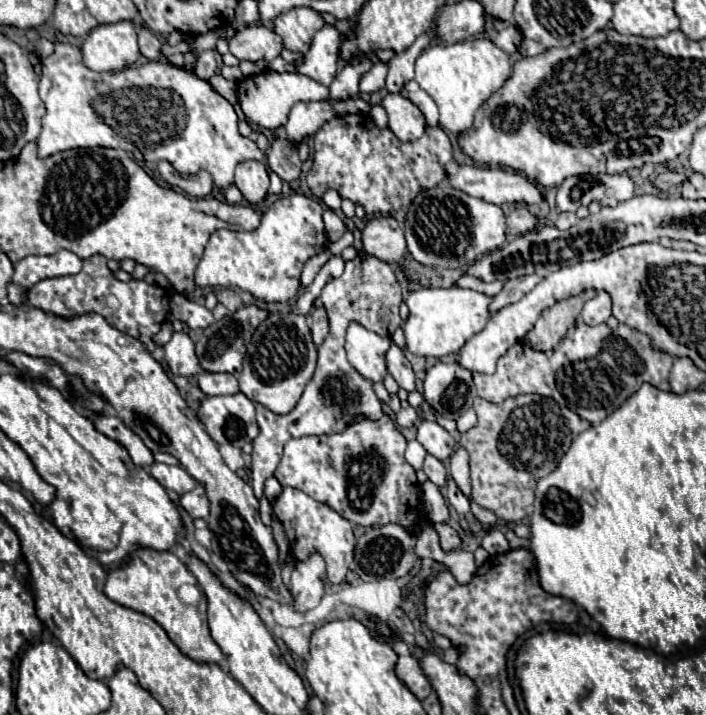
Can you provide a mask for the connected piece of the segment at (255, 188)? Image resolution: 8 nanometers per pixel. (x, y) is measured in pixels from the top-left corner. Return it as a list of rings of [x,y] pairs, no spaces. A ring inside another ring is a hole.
[[[243,160],[235,168],[235,186],[243,192],[249,204],[257,204],[265,198],[269,188],[269,174],[263,162]]]

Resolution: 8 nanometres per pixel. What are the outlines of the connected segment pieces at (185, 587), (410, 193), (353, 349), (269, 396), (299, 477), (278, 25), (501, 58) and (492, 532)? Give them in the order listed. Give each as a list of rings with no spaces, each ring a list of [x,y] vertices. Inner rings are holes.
[[[149,548],[135,550],[127,564],[109,570],[105,594],[113,602],[153,618],[187,658],[205,664],[223,664],[227,660],[223,650],[209,634],[207,600],[200,591],[197,578],[173,552],[157,552]]]
[[[343,114],[331,122],[325,122],[315,132],[313,168],[307,174],[307,184],[317,198],[321,198],[327,188],[335,188],[341,194],[341,198],[349,198],[351,202],[361,204],[369,216],[383,216],[407,208],[415,194],[443,182],[447,176],[445,172],[447,162],[453,162],[451,142],[439,126],[427,128],[425,134],[415,142],[401,142],[389,128],[385,130],[377,128],[367,114]]]
[[[351,322],[345,336],[345,352],[351,366],[371,382],[381,382],[387,374],[385,352],[387,338],[379,336],[359,322]]]
[[[275,312],[255,330],[247,346],[245,364],[239,376],[239,390],[249,400],[263,404],[275,414],[289,414],[311,380],[315,362],[317,348],[311,340],[305,316],[297,316],[293,312]]]
[[[357,414],[343,432],[303,436],[287,442],[273,476],[281,486],[299,488],[311,494],[311,498],[327,502],[353,524],[373,526],[395,522],[405,528],[415,528],[427,522],[427,518],[423,514],[415,470],[403,456],[405,444],[405,436],[387,414],[379,420]]]
[[[291,8],[275,18],[275,32],[281,36],[283,48],[291,52],[307,52],[311,38],[325,26],[321,14],[311,8]]]
[[[489,38],[465,40],[455,44],[433,44],[415,60],[415,82],[427,90],[439,108],[439,126],[459,134],[473,126],[475,110],[495,92],[511,74],[509,56]]]
[[[489,528],[483,536],[483,544],[481,544],[489,554],[505,554],[509,550],[509,542],[503,536],[503,532],[499,532],[497,528]]]

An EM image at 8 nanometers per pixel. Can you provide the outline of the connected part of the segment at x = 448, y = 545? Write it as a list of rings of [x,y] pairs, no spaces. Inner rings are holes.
[[[435,524],[435,528],[437,528],[439,536],[441,536],[441,548],[445,552],[461,548],[461,536],[449,524]]]

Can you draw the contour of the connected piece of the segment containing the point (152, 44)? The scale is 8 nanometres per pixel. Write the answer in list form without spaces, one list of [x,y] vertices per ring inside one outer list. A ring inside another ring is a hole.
[[[137,24],[137,36],[139,36],[139,52],[147,60],[159,60],[161,58],[159,38],[151,30],[147,30],[143,24]]]

